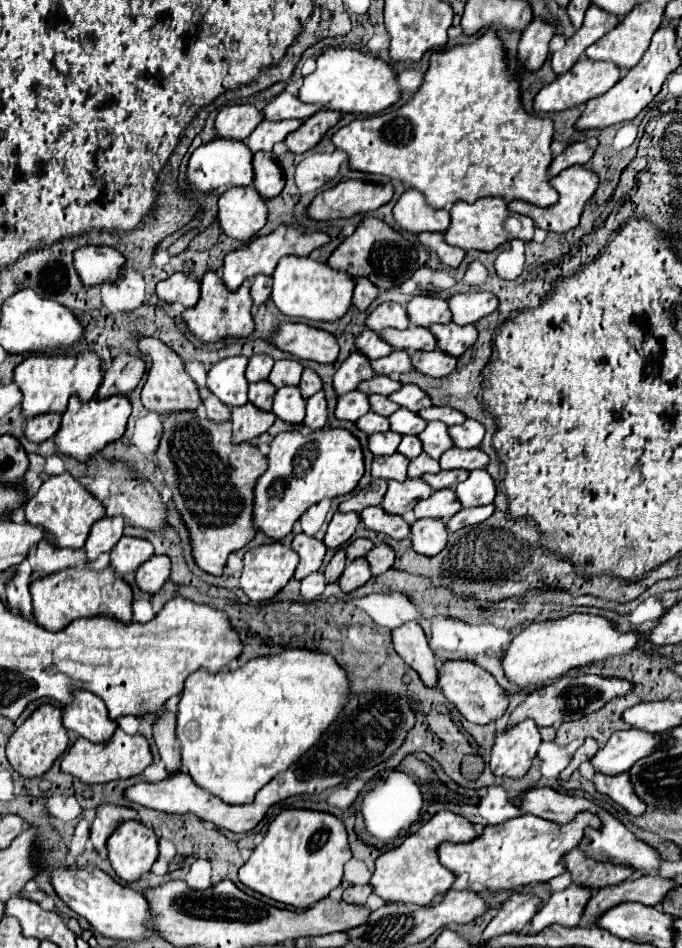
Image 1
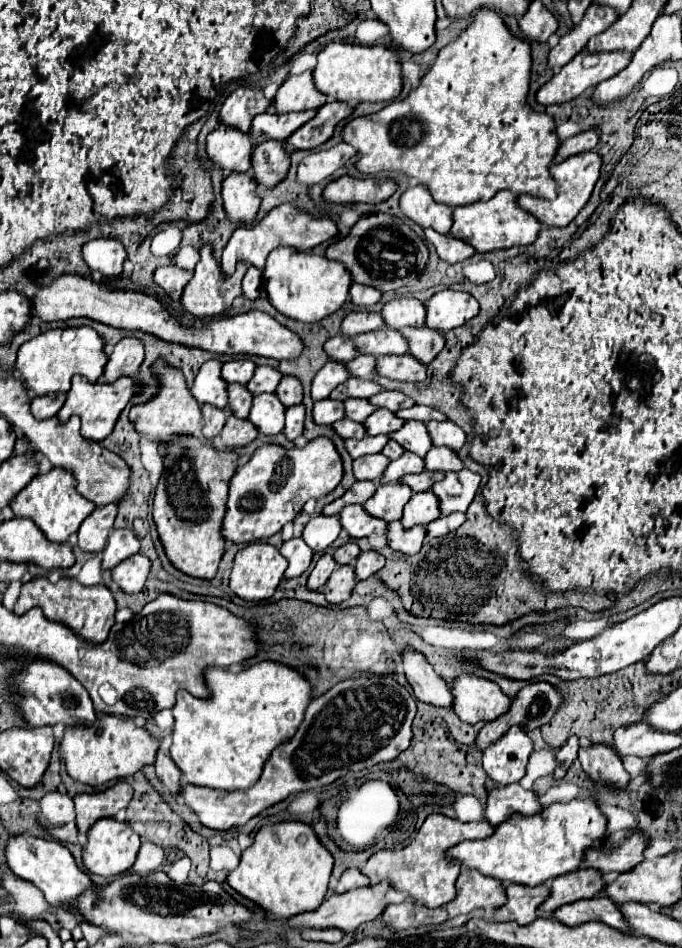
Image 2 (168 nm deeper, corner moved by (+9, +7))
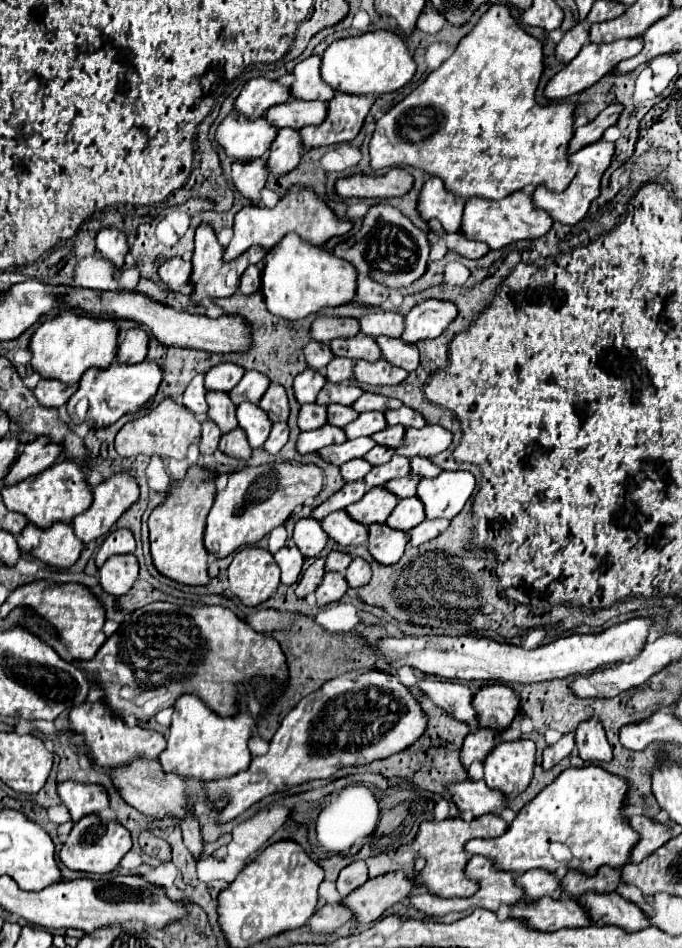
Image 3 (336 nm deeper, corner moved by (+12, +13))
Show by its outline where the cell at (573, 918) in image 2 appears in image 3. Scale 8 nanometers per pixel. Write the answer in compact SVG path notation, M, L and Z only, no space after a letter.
M542 897L536 903L526 903L524 899L520 899L512 905L512 917L526 919L528 925L538 931L558 931L564 927L592 925L592 921L584 917L584 909L576 905L576 899L568 897Z

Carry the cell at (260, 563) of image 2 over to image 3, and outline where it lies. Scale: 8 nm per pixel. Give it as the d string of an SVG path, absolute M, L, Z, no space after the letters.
M256 545L236 551L228 567L230 591L248 607L270 599L280 585L280 567L274 555Z

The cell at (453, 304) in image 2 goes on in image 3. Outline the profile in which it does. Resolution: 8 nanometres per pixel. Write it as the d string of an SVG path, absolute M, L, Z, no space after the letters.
M426 299L410 309L402 337L408 343L418 343L422 339L434 339L456 317L458 317L456 303L440 301L440 299Z

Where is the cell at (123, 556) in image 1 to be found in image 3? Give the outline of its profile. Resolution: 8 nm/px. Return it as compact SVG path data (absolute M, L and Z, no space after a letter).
M116 529L116 531L112 531L104 539L102 547L98 549L98 553L96 553L96 565L102 567L108 557L120 555L120 553L134 553L134 549L136 549L136 539L134 539L132 531L130 529Z

